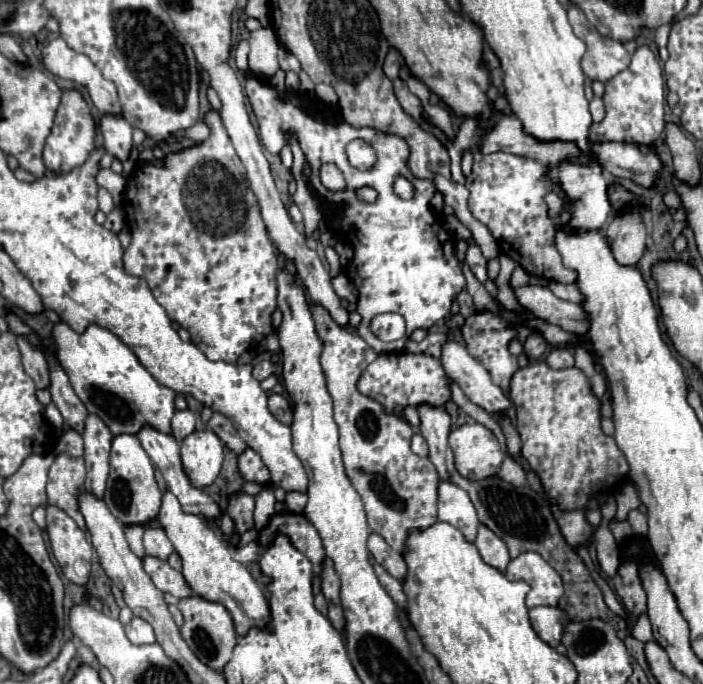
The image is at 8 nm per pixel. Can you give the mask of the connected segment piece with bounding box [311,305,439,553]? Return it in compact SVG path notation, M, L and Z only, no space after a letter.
M313 305L311 311L317 333L325 343L321 365L327 377L329 393L333 397L335 421L341 435L339 441L349 449L343 451L343 461L355 463L345 467L347 477L363 499L369 527L379 533L391 545L391 549L403 553L405 539L411 529L425 529L437 521L437 469L427 457L417 457L409 449L413 429L403 417L387 413L381 403L359 393L357 381L361 371L377 359L377 353L363 339L355 339L351 331L345 331L335 321L317 321L319 313L325 315L319 305Z

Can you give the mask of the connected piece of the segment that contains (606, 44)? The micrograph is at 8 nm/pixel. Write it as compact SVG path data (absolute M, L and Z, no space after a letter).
M569 7L569 23L579 39L585 41L587 53L581 61L583 73L593 79L607 83L617 73L625 71L629 67L631 55L625 51L621 41L615 41L611 37L603 37L585 17L585 13L579 7Z

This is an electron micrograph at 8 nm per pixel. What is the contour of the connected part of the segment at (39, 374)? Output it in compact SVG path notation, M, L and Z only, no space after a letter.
M19 335L17 337L17 345L19 345L19 351L21 351L21 361L23 361L23 367L25 367L25 373L35 381L35 385L39 389L47 387L49 385L49 367L47 367L47 361L45 361L45 355L41 349L37 349L27 337Z

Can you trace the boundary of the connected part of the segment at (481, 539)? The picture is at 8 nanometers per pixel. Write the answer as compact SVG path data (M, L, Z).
M481 525L477 539L475 539L475 545L477 545L485 563L489 563L491 567L505 573L511 557L509 557L509 551L507 551L507 545L503 543L503 539L495 537L495 533L491 533L485 525Z

